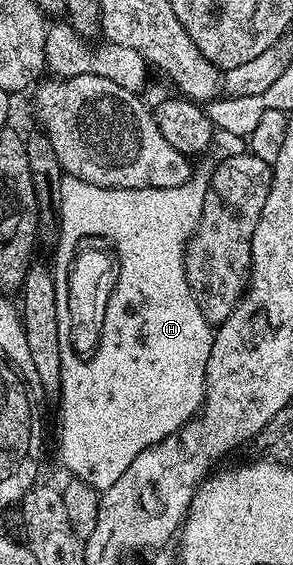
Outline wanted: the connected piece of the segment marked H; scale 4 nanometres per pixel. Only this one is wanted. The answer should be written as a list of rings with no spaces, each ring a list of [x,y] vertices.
[[[68,177],[61,180],[55,267],[69,278],[69,287],[61,285],[57,289],[59,337],[67,341],[67,331],[83,326],[75,320],[84,318],[85,313],[107,311],[107,301],[113,295],[123,297],[123,325],[147,327],[147,349],[143,349],[143,353],[123,353],[117,359],[109,359],[109,355],[103,359],[99,349],[85,349],[85,345],[70,347],[65,343],[61,346],[61,354],[65,358],[61,360],[59,413],[77,413],[75,425],[81,433],[65,435],[65,441],[55,439],[55,449],[62,465],[70,471],[69,475],[74,480],[85,482],[98,493],[115,485],[139,453],[162,443],[169,435],[176,435],[200,412],[205,402],[205,377],[209,370],[209,358],[215,349],[215,331],[209,320],[203,317],[185,272],[185,249],[205,204],[205,187],[193,186],[119,189],[96,187],[87,181]]]

